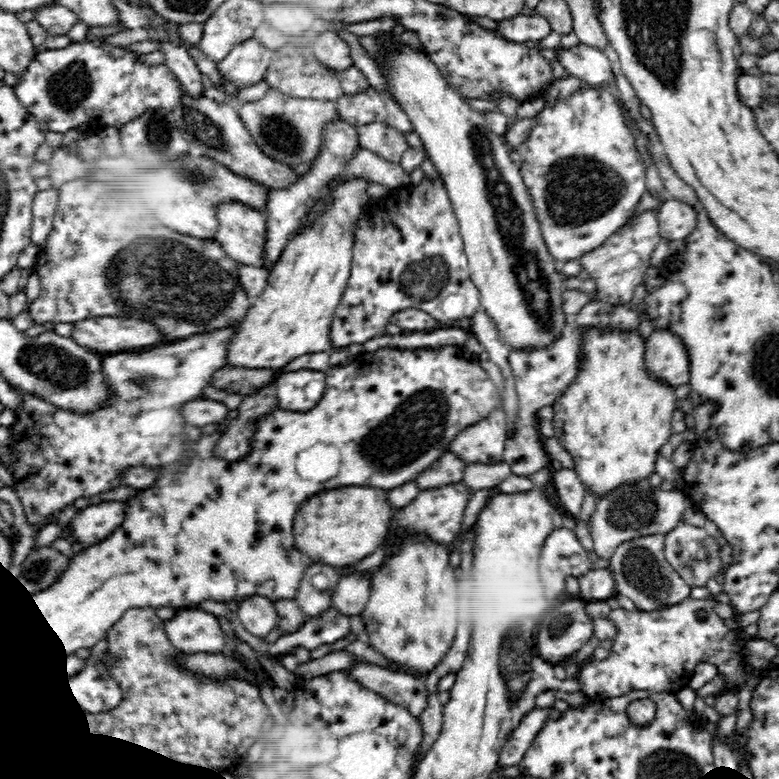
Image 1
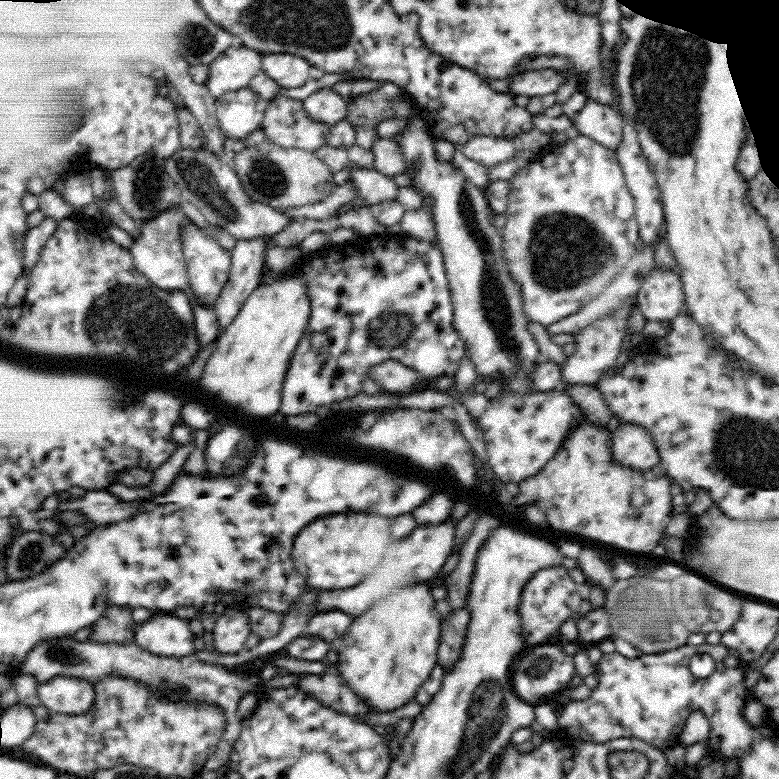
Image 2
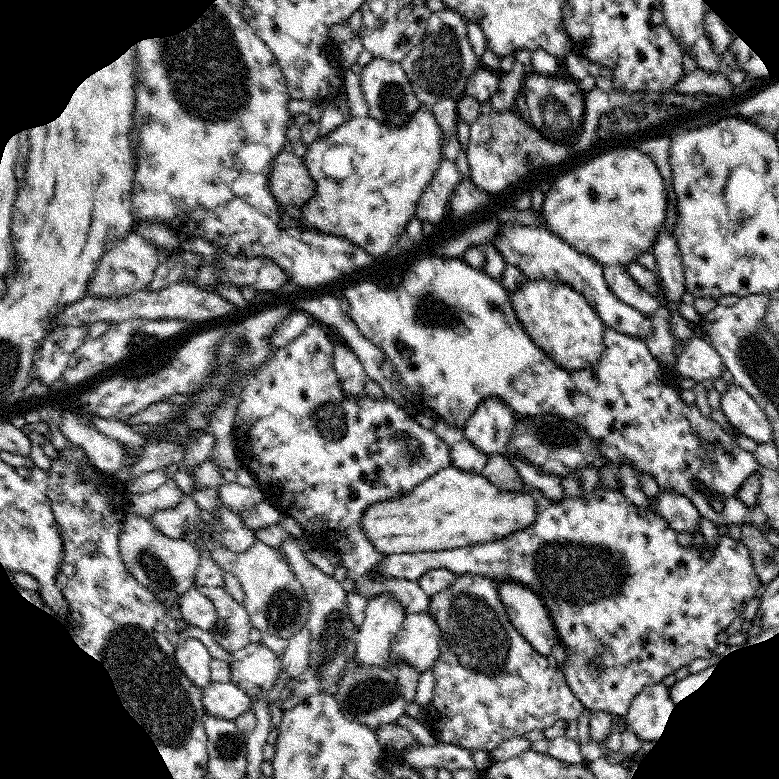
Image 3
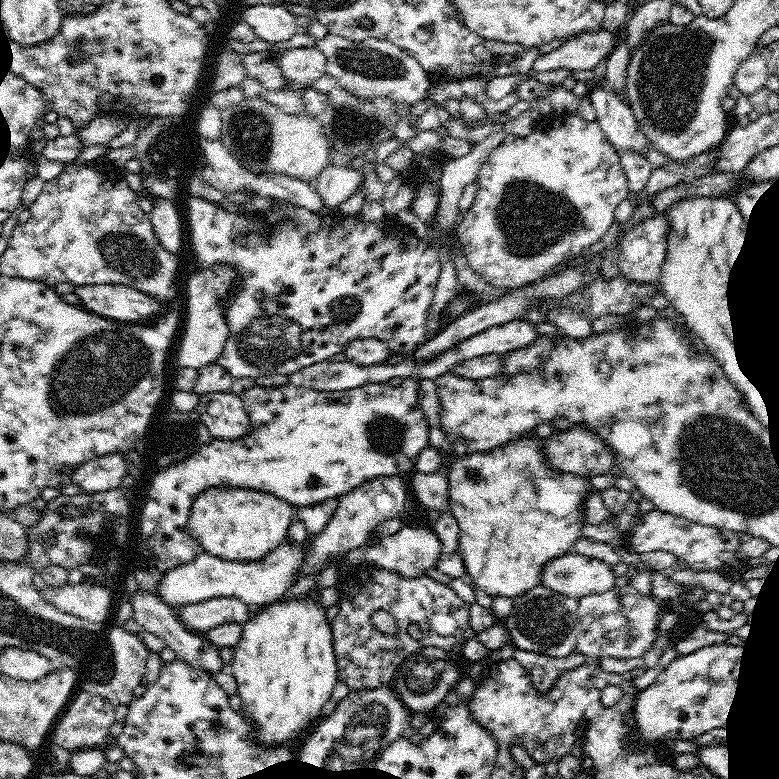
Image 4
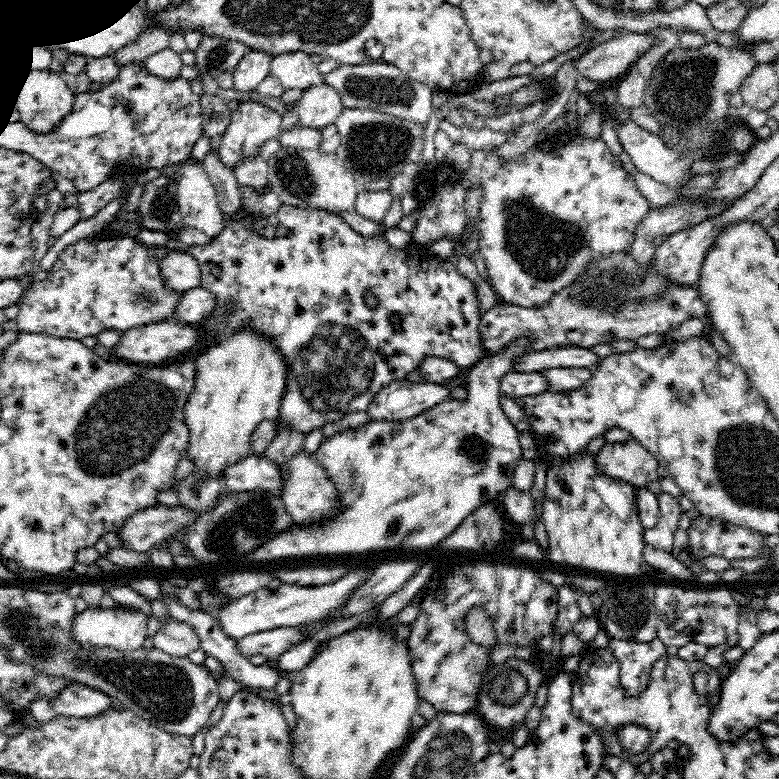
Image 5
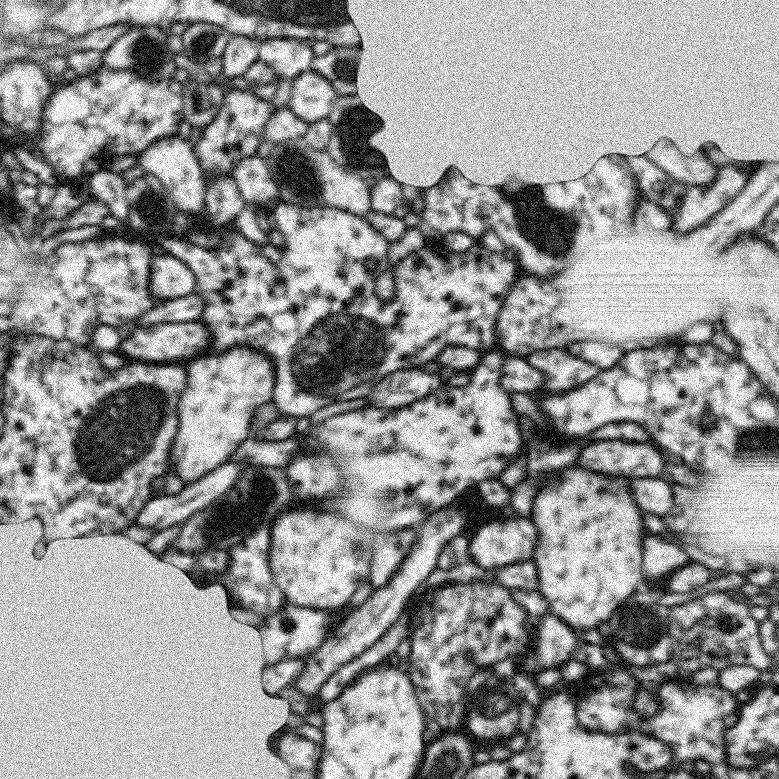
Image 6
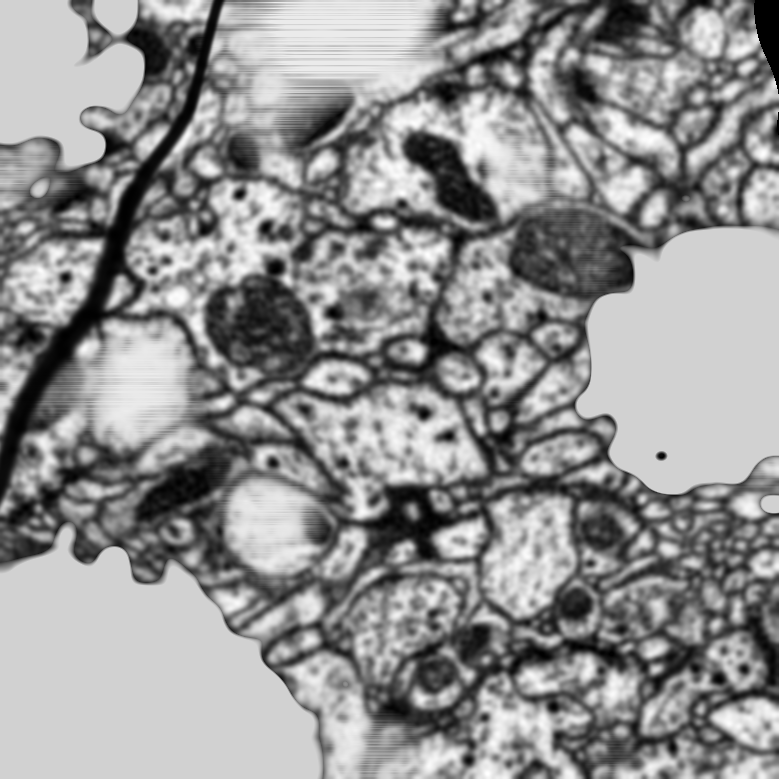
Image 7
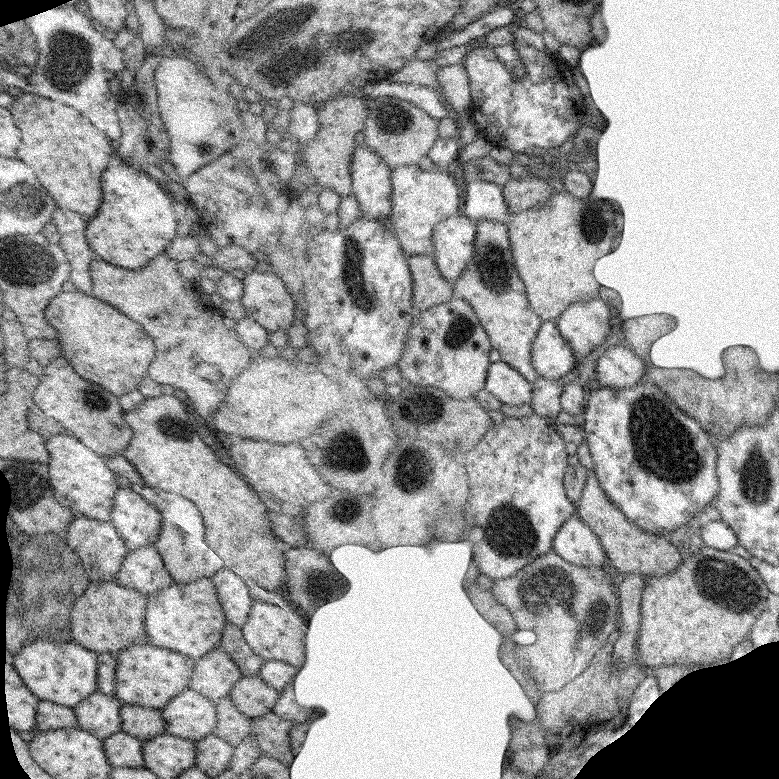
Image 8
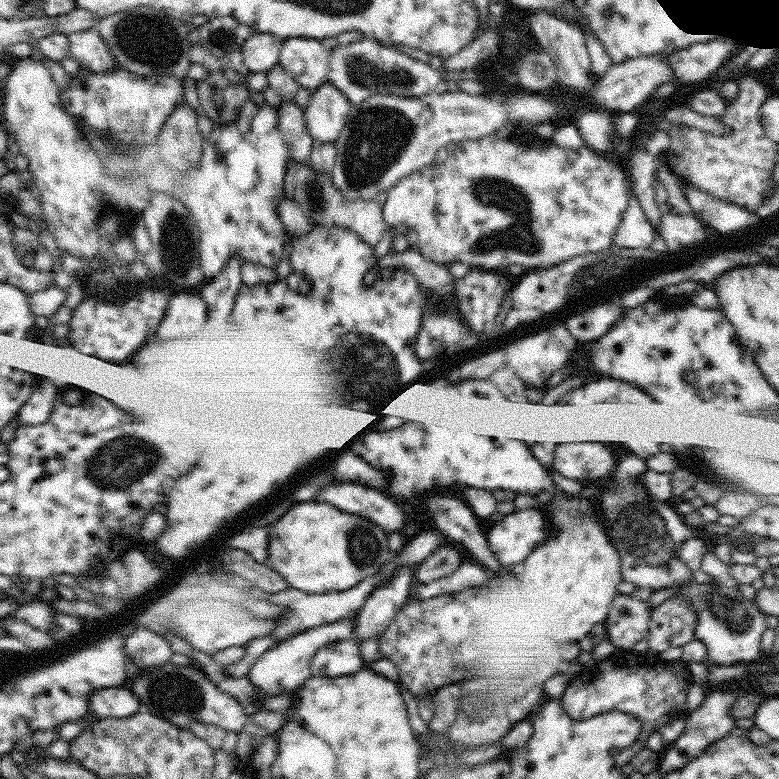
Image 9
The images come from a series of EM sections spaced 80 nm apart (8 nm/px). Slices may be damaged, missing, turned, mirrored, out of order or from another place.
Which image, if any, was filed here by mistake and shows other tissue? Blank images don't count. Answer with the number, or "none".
8

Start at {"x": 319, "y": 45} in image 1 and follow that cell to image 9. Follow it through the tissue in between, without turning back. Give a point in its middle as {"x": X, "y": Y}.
{"x": 328, "y": 114}

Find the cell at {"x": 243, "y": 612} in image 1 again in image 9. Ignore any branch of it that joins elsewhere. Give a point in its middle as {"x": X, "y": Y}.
{"x": 148, "y": 648}

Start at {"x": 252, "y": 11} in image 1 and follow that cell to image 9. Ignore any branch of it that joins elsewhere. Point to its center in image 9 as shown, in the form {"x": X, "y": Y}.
{"x": 262, "y": 53}

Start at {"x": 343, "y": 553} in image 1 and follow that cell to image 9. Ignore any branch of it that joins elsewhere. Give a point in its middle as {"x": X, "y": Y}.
{"x": 321, "y": 550}

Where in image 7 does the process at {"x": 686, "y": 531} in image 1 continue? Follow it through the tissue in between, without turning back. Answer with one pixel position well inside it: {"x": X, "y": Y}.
{"x": 640, "y": 606}

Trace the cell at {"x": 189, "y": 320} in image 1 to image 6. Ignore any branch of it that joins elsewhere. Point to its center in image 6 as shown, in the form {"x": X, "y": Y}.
{"x": 103, "y": 280}

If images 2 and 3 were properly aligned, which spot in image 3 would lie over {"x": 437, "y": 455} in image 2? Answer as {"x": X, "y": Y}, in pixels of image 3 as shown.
{"x": 377, "y": 290}

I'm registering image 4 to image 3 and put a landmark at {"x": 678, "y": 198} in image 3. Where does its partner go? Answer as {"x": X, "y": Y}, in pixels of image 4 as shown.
{"x": 252, "y": 715}

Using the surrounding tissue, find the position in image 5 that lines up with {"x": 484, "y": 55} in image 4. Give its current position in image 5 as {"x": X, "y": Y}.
{"x": 487, "y": 72}

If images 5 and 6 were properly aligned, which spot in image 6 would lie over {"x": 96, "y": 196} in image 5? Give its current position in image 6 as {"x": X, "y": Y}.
{"x": 80, "y": 185}

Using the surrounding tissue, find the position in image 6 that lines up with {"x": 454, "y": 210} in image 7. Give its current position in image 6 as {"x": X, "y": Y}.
{"x": 522, "y": 239}

